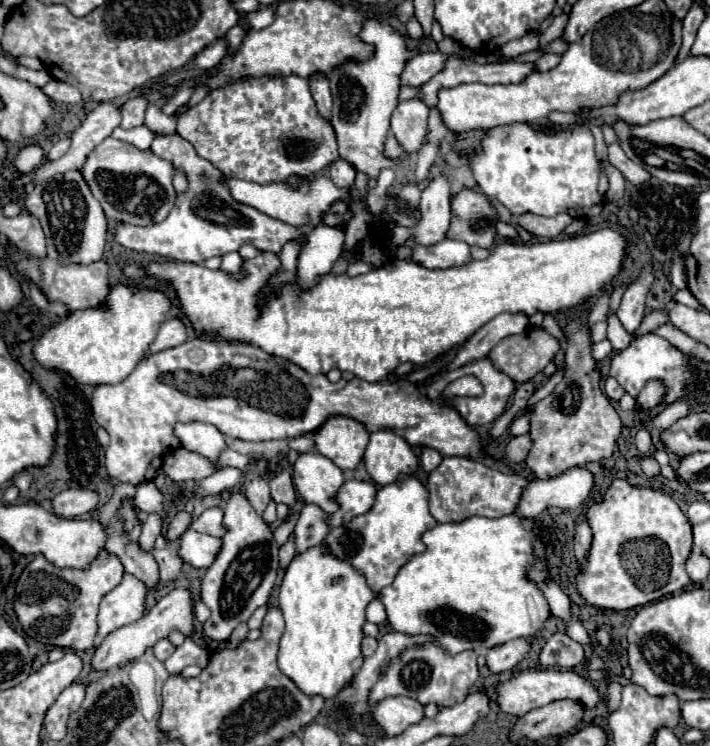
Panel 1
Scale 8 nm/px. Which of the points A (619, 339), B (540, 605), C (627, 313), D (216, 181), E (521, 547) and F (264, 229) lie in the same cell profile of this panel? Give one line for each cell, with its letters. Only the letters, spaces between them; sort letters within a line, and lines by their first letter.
A
B E
C
D F

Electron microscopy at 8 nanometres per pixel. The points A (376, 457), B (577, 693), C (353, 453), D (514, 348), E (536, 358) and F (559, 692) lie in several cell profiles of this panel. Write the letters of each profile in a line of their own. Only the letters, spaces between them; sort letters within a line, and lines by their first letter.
A
B F
C
D E

